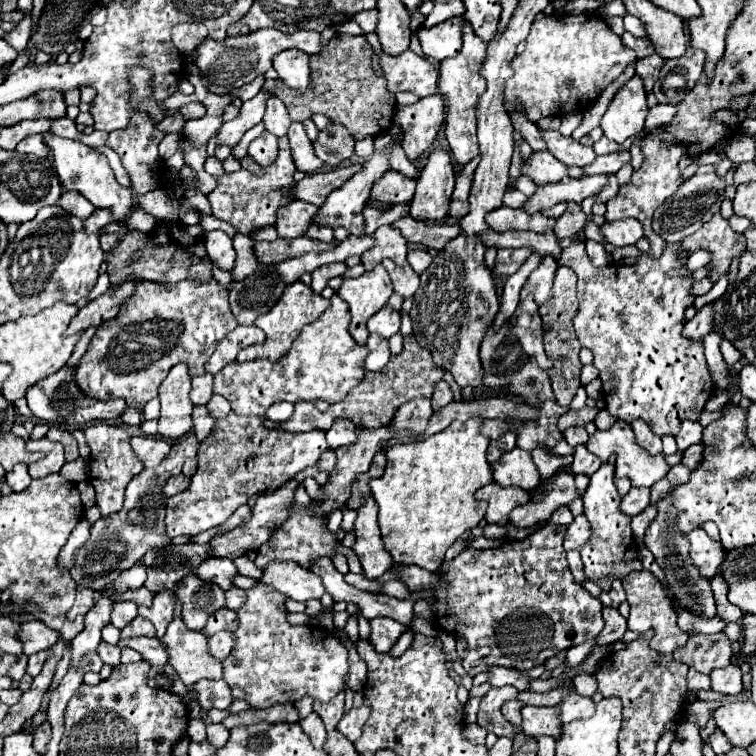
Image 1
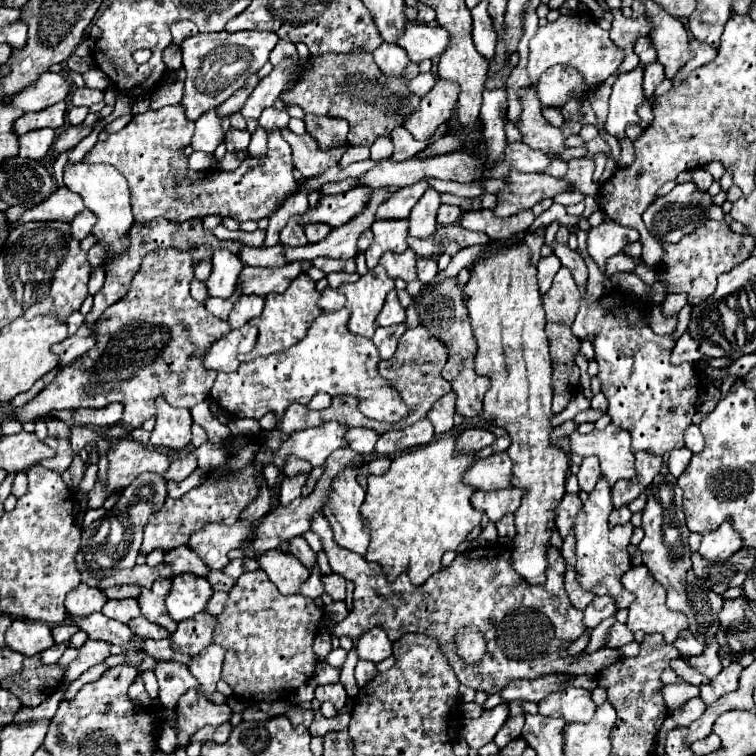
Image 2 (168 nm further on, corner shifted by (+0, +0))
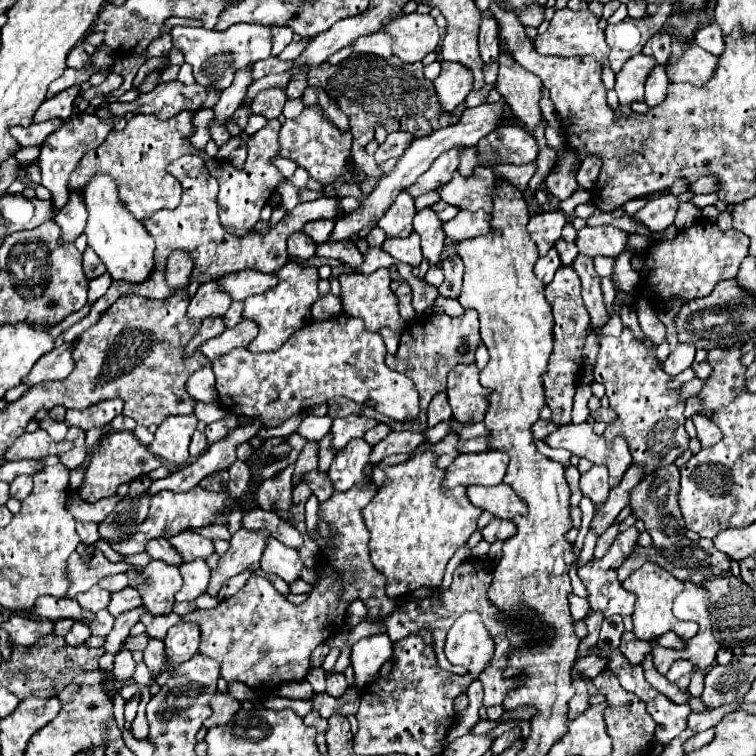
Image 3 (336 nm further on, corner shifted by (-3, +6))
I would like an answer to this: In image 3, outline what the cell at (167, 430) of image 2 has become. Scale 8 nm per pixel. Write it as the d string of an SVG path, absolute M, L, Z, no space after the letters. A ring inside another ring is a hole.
M168 416L156 430L150 450L166 462L184 464L188 460L188 444L192 432L196 430L198 418L188 416Z

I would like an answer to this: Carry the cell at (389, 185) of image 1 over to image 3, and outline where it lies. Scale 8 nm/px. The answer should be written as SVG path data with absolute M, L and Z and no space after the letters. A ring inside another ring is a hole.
M196 154L194 156L182 156L182 158L174 160L172 166L168 166L168 172L174 174L182 182L184 196L182 196L182 204L176 210L156 212L156 216L158 216L160 222L152 222L154 220L152 216L148 220L144 220L144 228L146 230L150 228L148 234L156 242L154 270L152 270L152 274L148 276L148 280L144 280L140 284L132 284L132 282L124 282L124 280L114 280L112 286L110 286L110 290L92 304L90 314L64 332L64 340L66 342L74 342L84 330L88 330L92 324L96 324L96 320L100 320L100 316L108 310L108 306L114 304L114 300L118 296L124 296L124 294L126 296L134 294L134 296L144 296L144 298L166 298L166 296L170 296L172 290L164 282L164 264L166 264L168 254L174 248L188 248L190 250L190 256L194 260L192 278L196 278L198 282L206 282L206 280L212 280L216 276L224 276L224 274L238 272L238 270L244 270L244 268L254 268L254 270L260 270L260 272L278 272L288 262L286 238L292 232L302 230L302 226L306 222L320 220L320 218L336 218L336 210L340 208L340 198L322 196L318 200L298 204L276 226L264 224L258 230L252 230L252 232L248 232L244 236L232 236L232 234L228 234L222 228L222 224L218 220L218 184L216 184L216 178L212 178L208 174L208 170L204 166L204 160L200 156L196 156Z

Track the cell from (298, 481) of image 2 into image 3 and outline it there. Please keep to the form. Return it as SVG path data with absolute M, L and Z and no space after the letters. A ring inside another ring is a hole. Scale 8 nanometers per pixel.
M308 442L304 446L304 450L300 452L298 460L294 462L294 476L292 480L298 482L304 478L304 474L308 474L310 470L316 470L318 466L318 442Z

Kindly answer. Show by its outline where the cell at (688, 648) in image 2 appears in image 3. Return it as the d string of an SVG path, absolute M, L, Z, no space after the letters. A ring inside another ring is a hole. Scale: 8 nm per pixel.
M667 632L660 637L655 637L654 640L658 645L670 649L682 650L686 646L686 642L674 632Z

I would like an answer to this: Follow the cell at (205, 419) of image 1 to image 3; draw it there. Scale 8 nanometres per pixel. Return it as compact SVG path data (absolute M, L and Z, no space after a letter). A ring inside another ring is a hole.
M196 430L196 432L192 434L190 456L200 456L206 448L208 448L208 444L206 444L206 434L204 434L204 432L200 432L200 430Z

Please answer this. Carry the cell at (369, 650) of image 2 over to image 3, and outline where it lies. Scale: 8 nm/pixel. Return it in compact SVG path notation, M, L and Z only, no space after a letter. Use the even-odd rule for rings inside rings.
M374 634L368 638L362 638L352 646L352 666L358 688L364 688L370 684L376 676L380 666L392 658L392 642L386 634Z

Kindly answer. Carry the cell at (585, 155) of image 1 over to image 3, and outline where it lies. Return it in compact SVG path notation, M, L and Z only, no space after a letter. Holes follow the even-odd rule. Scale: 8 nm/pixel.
M502 50L500 54L500 72L496 80L496 90L502 94L512 114L530 132L534 132L540 124L546 126L546 120L540 112L540 98L542 98L540 78L524 70L520 64L516 64L506 50Z

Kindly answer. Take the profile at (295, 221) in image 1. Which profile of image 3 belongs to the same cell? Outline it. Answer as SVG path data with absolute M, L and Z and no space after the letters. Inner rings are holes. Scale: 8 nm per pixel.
M294 232L294 236L288 238L288 254L292 256L300 256L308 260L314 256L314 250L316 250L316 244L308 236L304 236L304 232Z

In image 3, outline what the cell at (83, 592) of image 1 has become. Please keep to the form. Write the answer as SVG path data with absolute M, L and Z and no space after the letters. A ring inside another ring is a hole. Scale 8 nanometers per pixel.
M96 584L96 586L92 586L88 592L76 594L76 600L78 600L78 604L80 604L82 608L92 610L92 612L98 612L98 610L102 610L102 608L108 606L108 602L110 602L110 592L104 590L104 588L100 588L100 586Z

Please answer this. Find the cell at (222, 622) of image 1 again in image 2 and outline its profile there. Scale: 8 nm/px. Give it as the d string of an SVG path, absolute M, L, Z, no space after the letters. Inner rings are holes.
M201 612L193 618L187 618L177 624L177 630L171 634L173 650L197 656L203 648L211 644L213 638L213 616Z

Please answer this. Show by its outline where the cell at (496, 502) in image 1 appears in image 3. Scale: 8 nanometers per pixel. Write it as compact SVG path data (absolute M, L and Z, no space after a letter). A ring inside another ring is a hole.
M498 484L490 488L468 486L468 498L476 508L488 510L500 518L514 518L516 514L526 514L526 504L506 484Z

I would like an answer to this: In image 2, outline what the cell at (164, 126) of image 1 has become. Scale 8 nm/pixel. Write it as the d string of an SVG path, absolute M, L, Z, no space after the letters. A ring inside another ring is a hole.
M213 32L213 34L195 34L181 42L183 66L187 70L183 106L189 120L197 120L203 112L213 106L223 104L239 86L245 84L249 74L259 72L259 68L269 60L269 52L279 42L277 34L269 32Z

